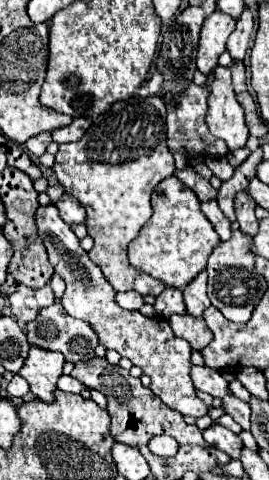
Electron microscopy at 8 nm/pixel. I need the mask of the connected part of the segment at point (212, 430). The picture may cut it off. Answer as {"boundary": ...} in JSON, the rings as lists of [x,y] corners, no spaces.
{"boundary":[[[213,423],[211,427],[207,427],[207,429],[203,431],[203,439],[205,439],[211,447],[227,453],[227,455],[233,457],[233,459],[239,459],[239,455],[241,455],[241,449],[243,449],[241,437],[235,435],[235,433],[231,433],[229,429],[223,429],[223,427],[217,425],[217,423]]]}

